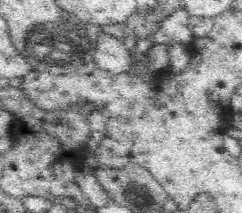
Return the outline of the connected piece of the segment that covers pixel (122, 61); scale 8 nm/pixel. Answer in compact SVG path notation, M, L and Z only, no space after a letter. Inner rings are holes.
M100 28L93 59L98 69L112 75L122 75L134 68L131 53L125 49L124 42L105 28Z

